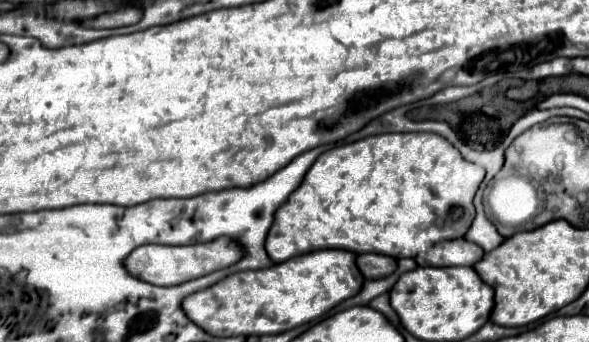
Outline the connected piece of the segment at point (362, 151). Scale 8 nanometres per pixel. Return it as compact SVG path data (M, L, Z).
M429 132L377 134L345 146L335 146L313 162L299 188L279 206L265 240L265 250L275 264L321 248L347 248L355 254L377 252L391 258L415 258L435 242L465 236L475 216L473 196L483 176L485 170L479 164L463 160L443 136Z

